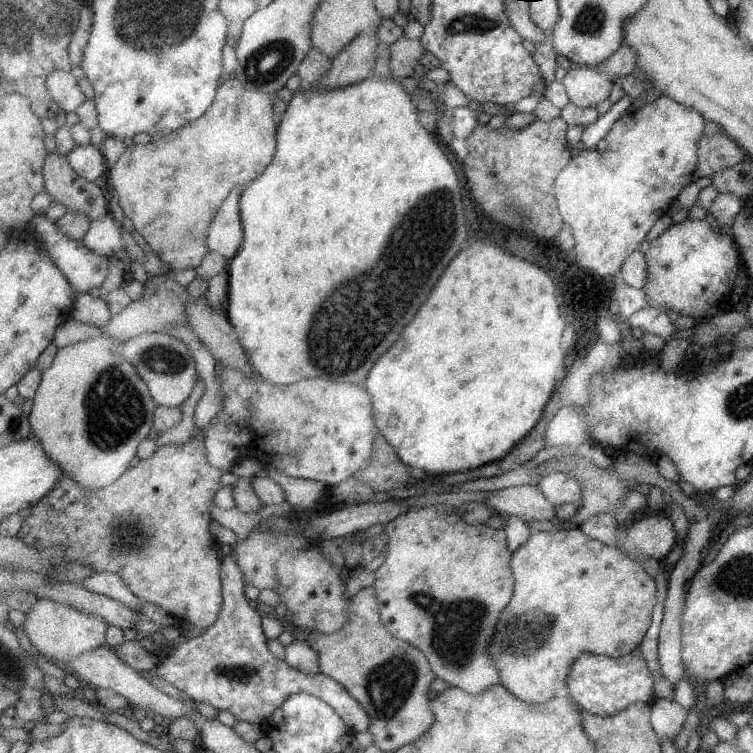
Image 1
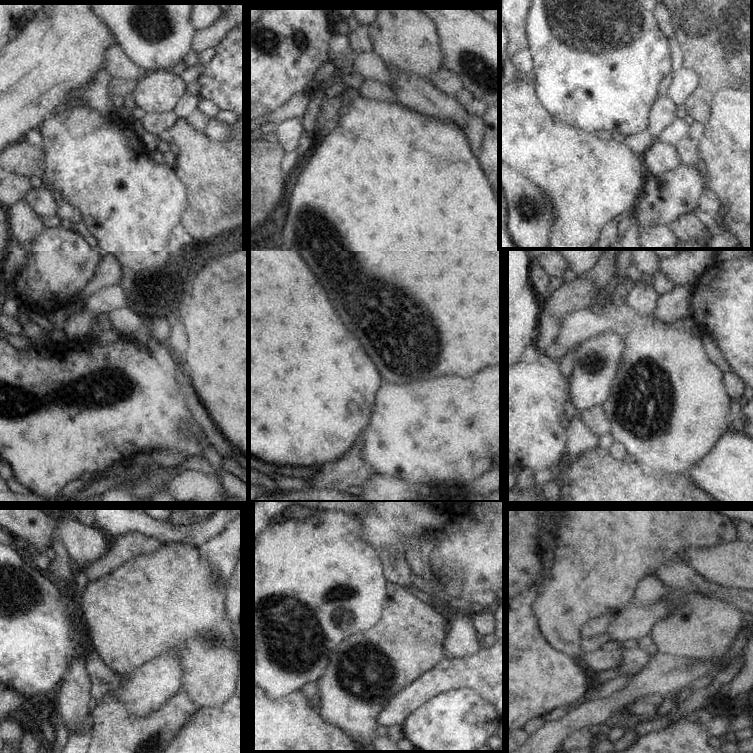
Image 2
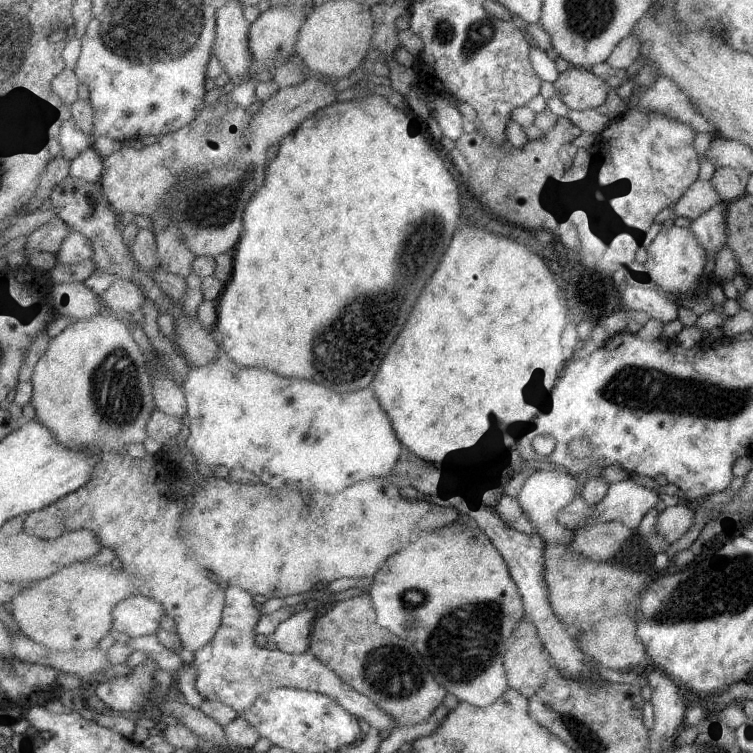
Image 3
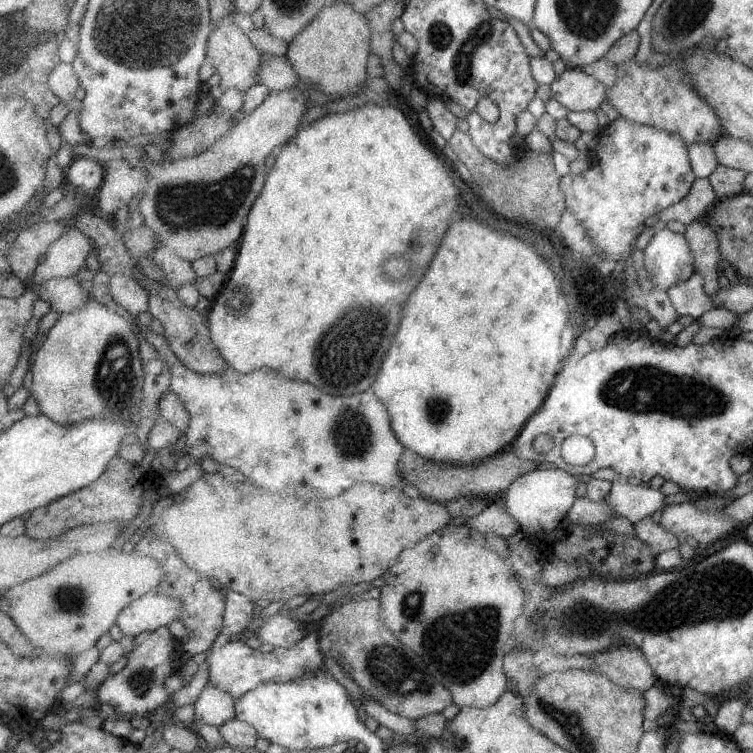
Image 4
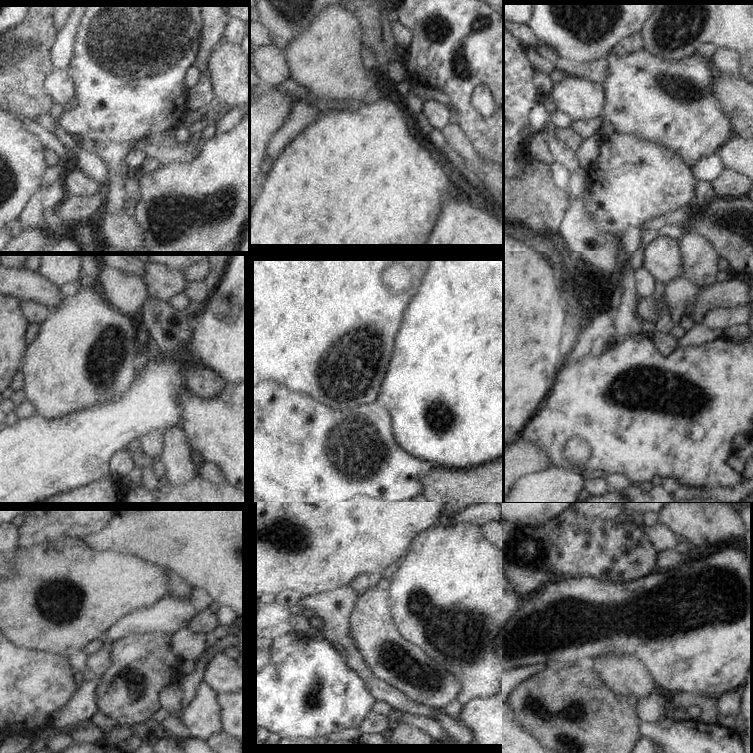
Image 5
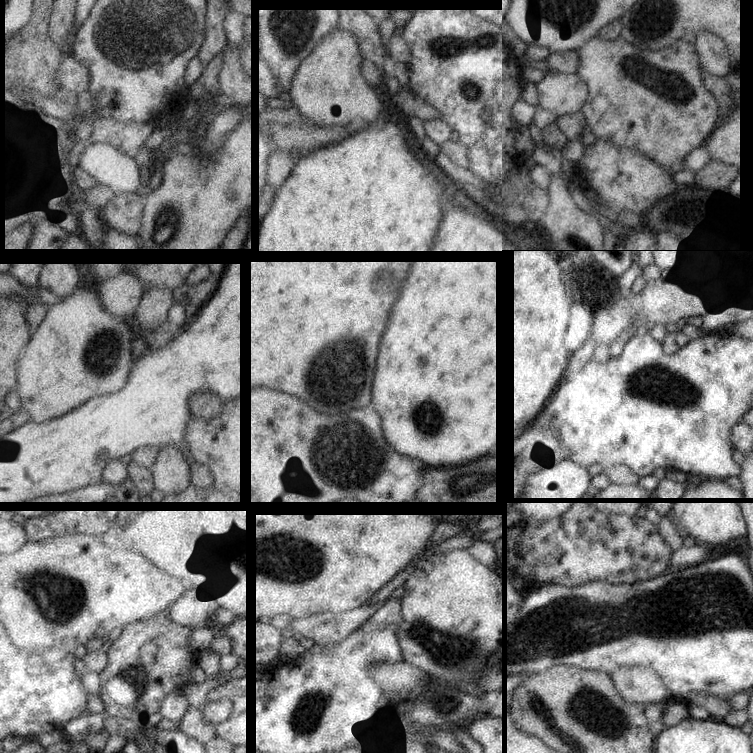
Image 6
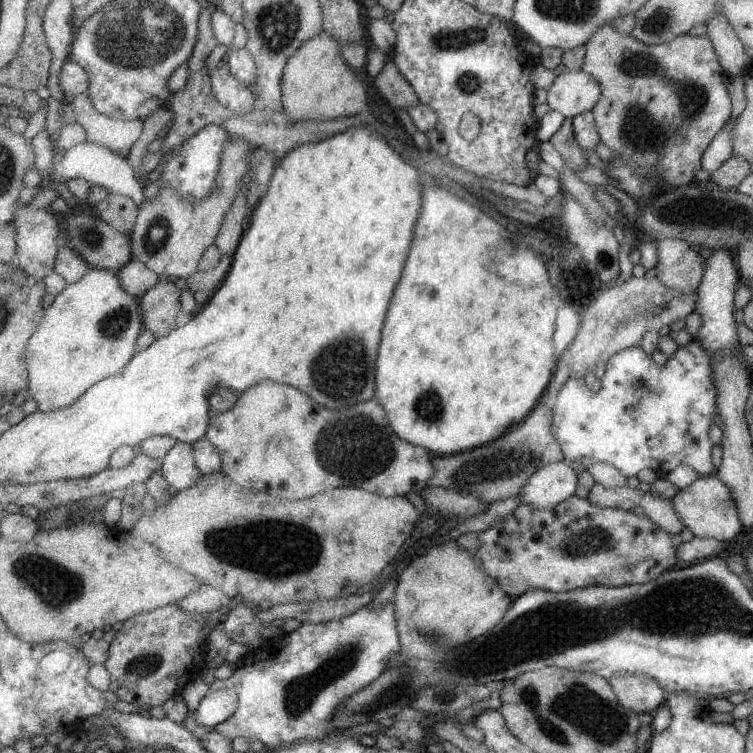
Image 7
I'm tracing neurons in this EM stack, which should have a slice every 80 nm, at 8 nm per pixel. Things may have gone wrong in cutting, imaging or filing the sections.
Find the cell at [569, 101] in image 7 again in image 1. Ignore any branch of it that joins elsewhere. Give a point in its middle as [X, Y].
[588, 86]

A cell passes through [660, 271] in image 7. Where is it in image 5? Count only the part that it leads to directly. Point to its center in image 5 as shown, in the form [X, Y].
[700, 258]

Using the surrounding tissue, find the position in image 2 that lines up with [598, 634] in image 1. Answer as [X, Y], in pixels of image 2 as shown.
[142, 642]

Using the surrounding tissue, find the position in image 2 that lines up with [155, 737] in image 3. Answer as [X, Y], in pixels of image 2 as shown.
[604, 745]

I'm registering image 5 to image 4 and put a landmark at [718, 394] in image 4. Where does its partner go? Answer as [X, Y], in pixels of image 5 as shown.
[720, 394]

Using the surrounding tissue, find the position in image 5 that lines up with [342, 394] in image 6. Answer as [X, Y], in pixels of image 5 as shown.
[351, 392]

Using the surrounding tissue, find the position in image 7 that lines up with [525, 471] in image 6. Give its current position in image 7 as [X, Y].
[514, 475]

